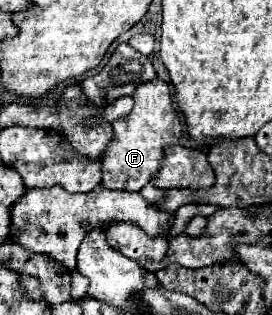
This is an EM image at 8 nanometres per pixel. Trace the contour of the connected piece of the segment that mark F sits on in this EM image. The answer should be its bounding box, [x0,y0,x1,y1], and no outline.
[102,79,182,191]

